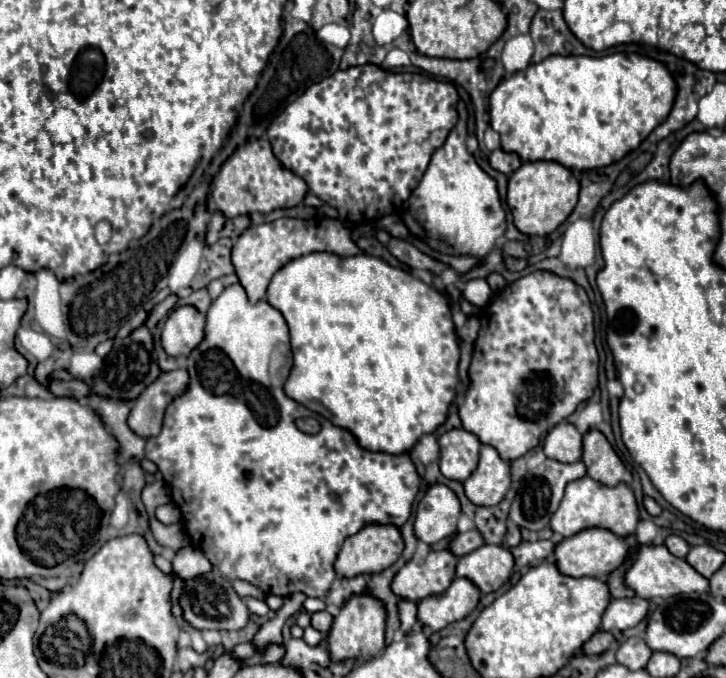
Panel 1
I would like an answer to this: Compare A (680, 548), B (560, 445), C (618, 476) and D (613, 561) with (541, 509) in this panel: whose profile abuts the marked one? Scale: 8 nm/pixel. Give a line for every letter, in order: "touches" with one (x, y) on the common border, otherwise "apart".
A: apart
B: touches (563, 462)
C: touches (584, 465)
D: apart

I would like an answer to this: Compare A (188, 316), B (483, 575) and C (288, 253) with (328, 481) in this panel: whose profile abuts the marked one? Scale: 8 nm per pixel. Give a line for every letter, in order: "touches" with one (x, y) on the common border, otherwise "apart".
A: touches (201, 339)
B: apart
C: touches (246, 294)

